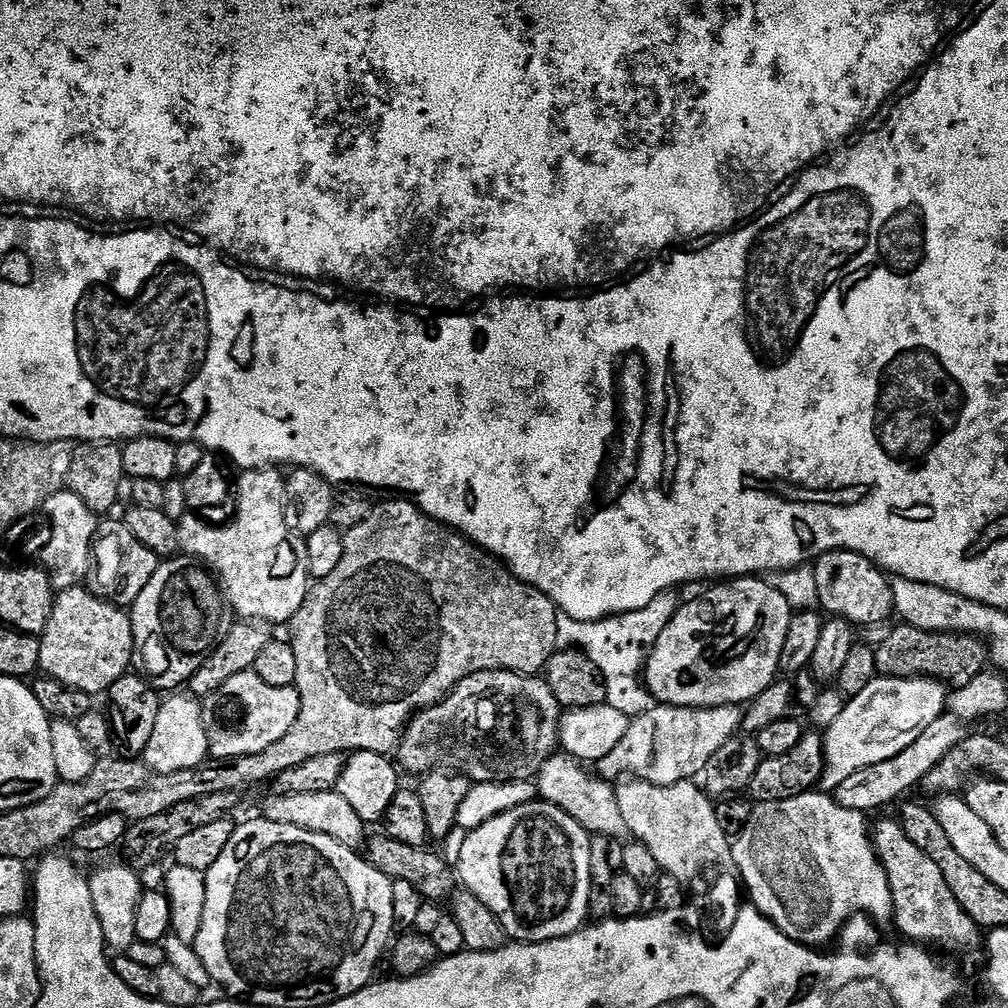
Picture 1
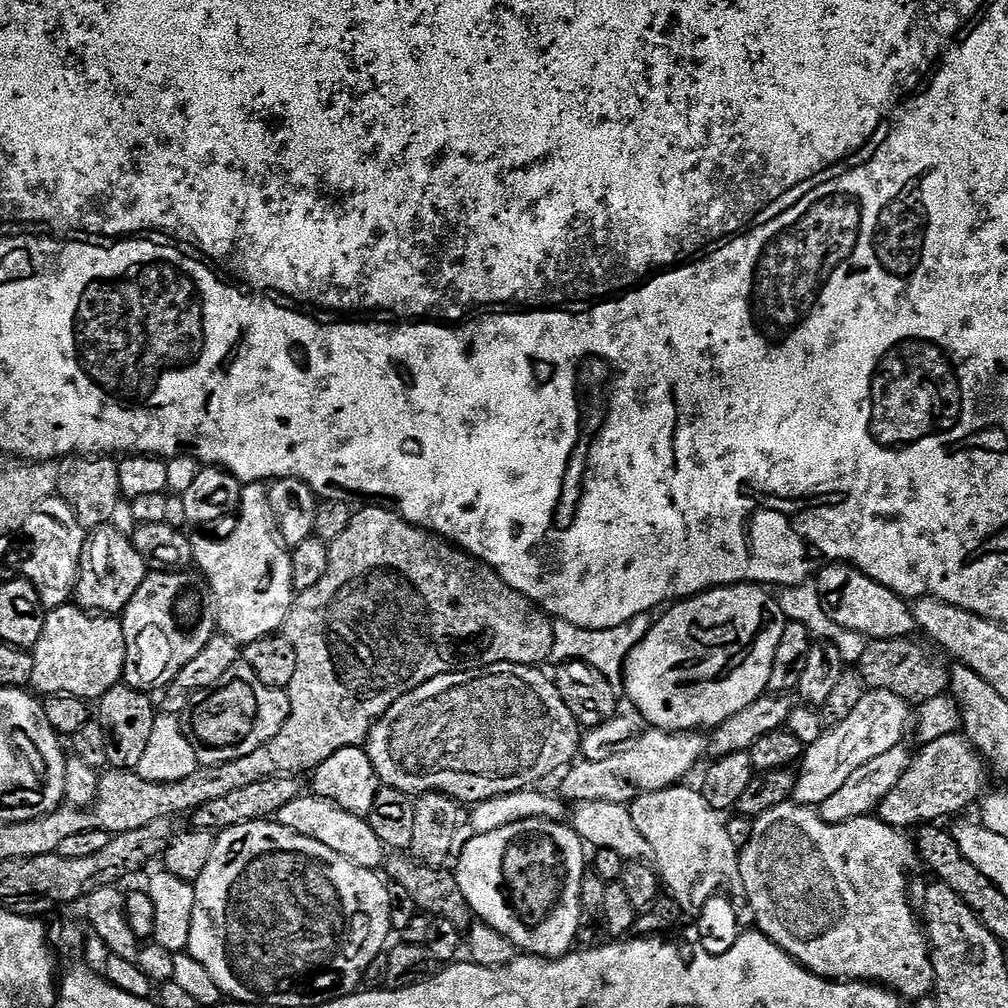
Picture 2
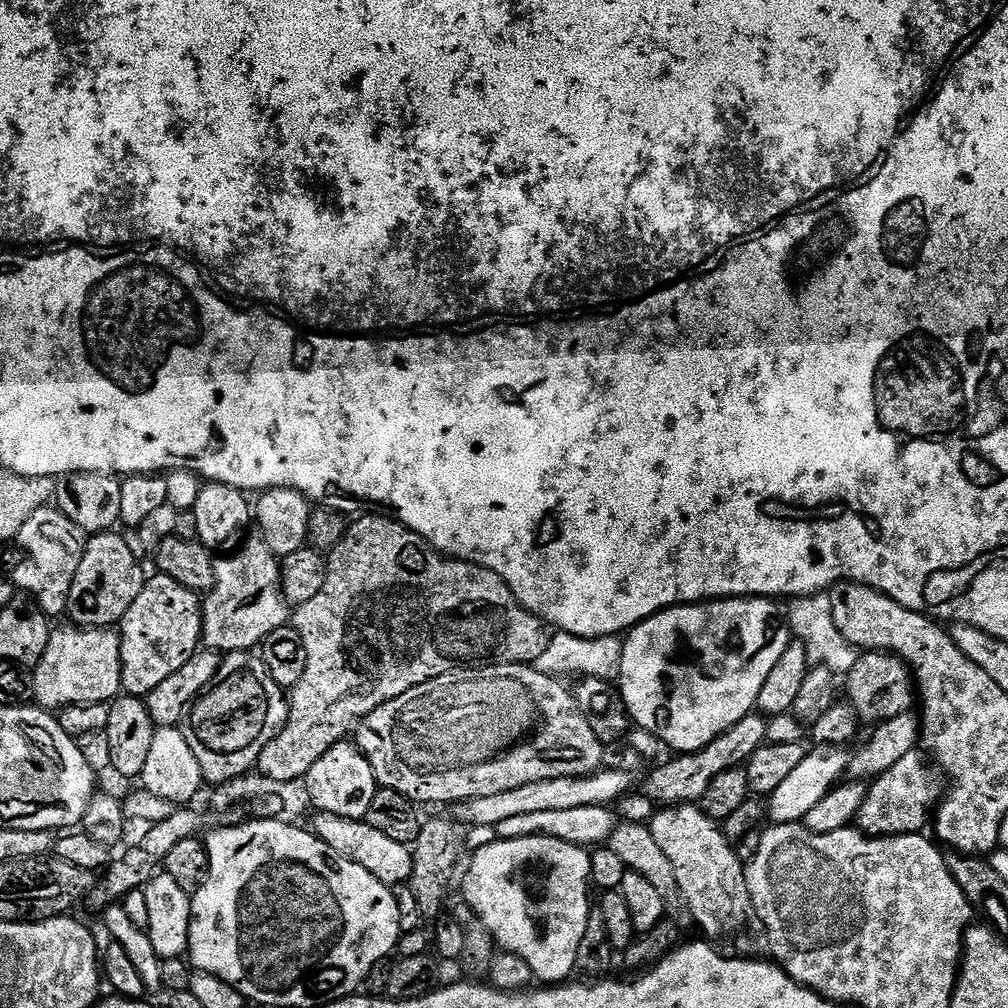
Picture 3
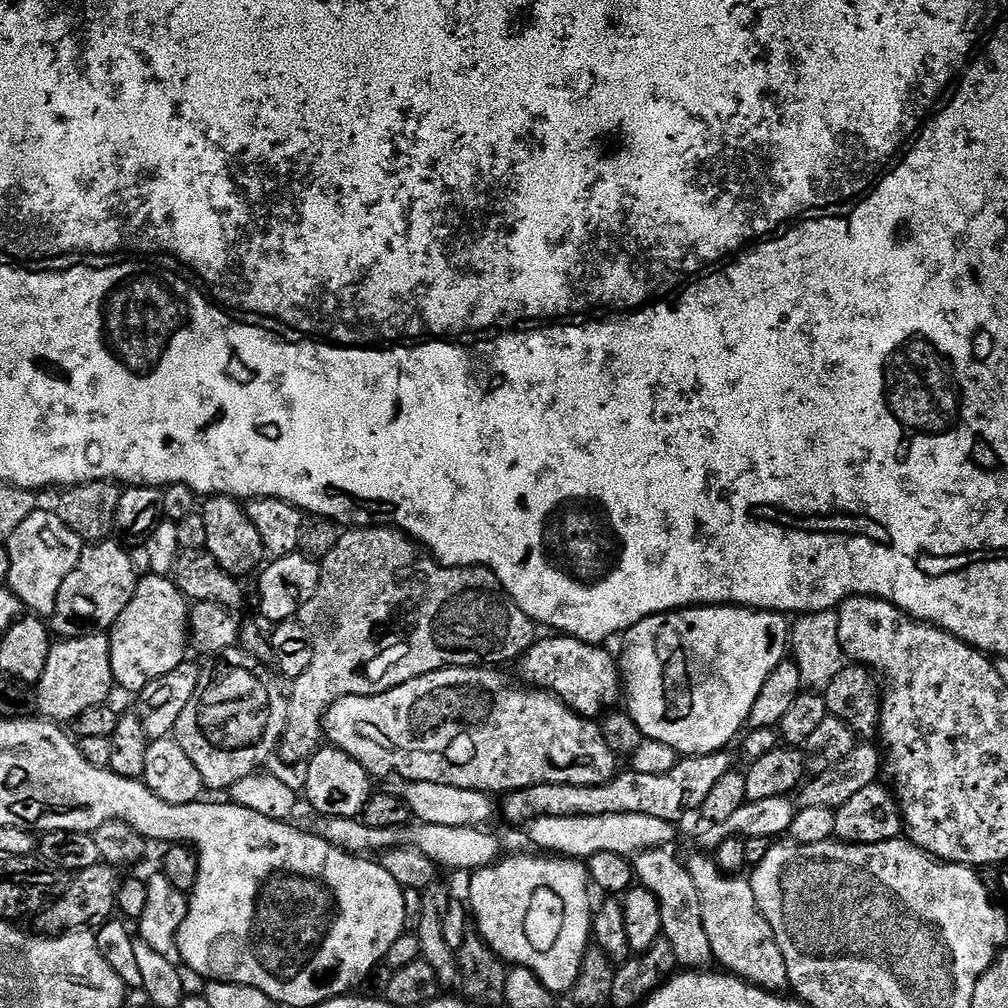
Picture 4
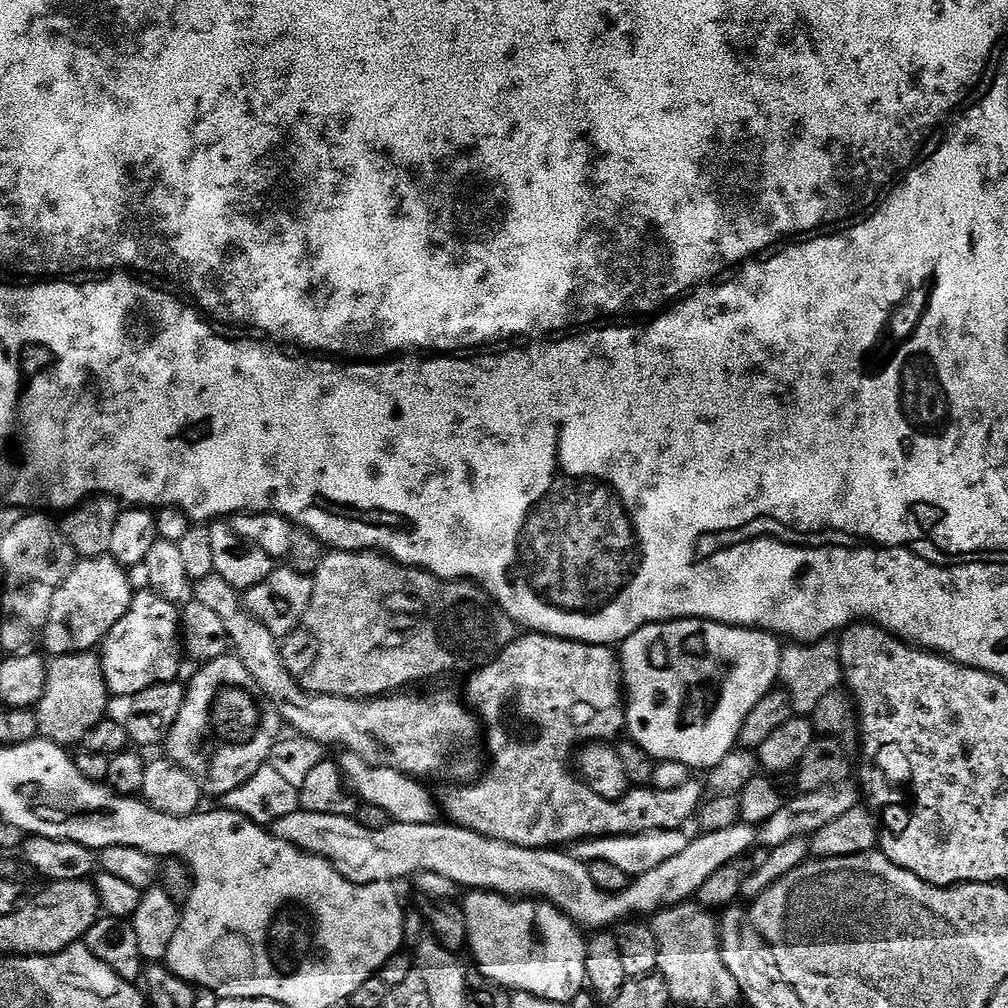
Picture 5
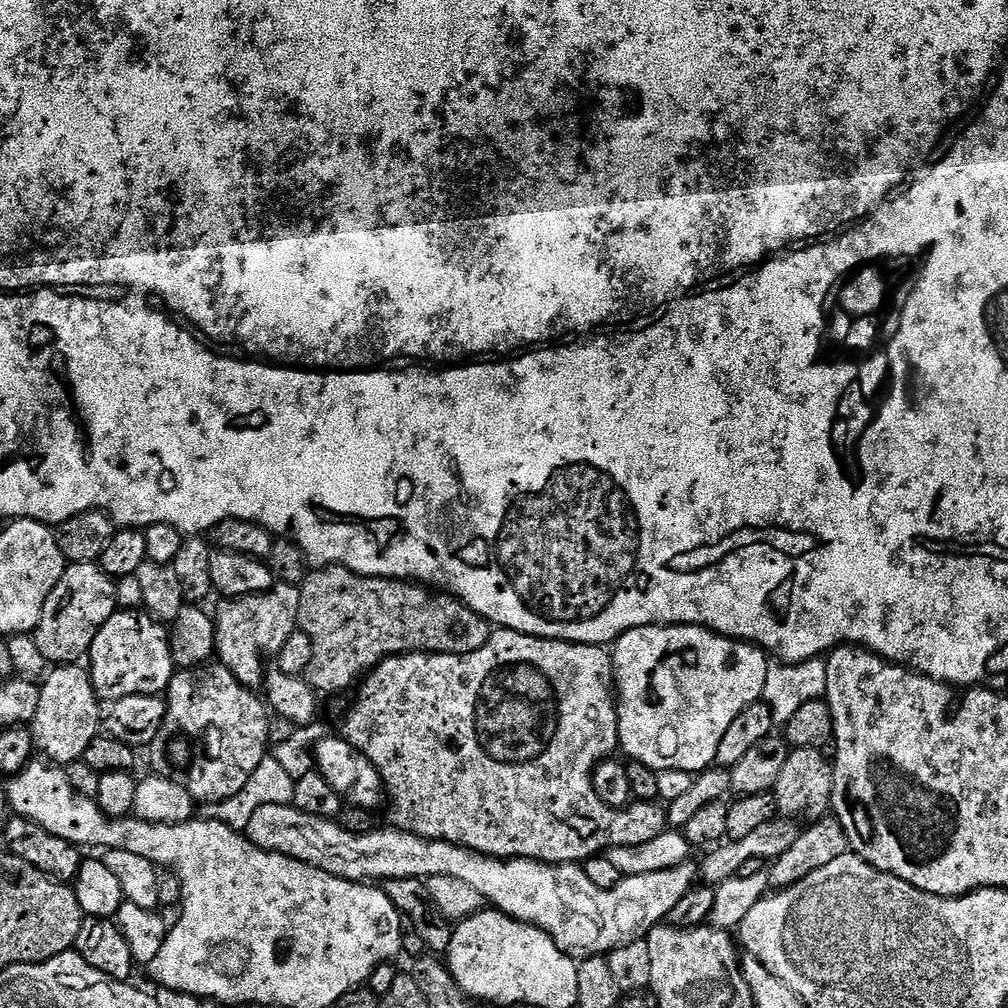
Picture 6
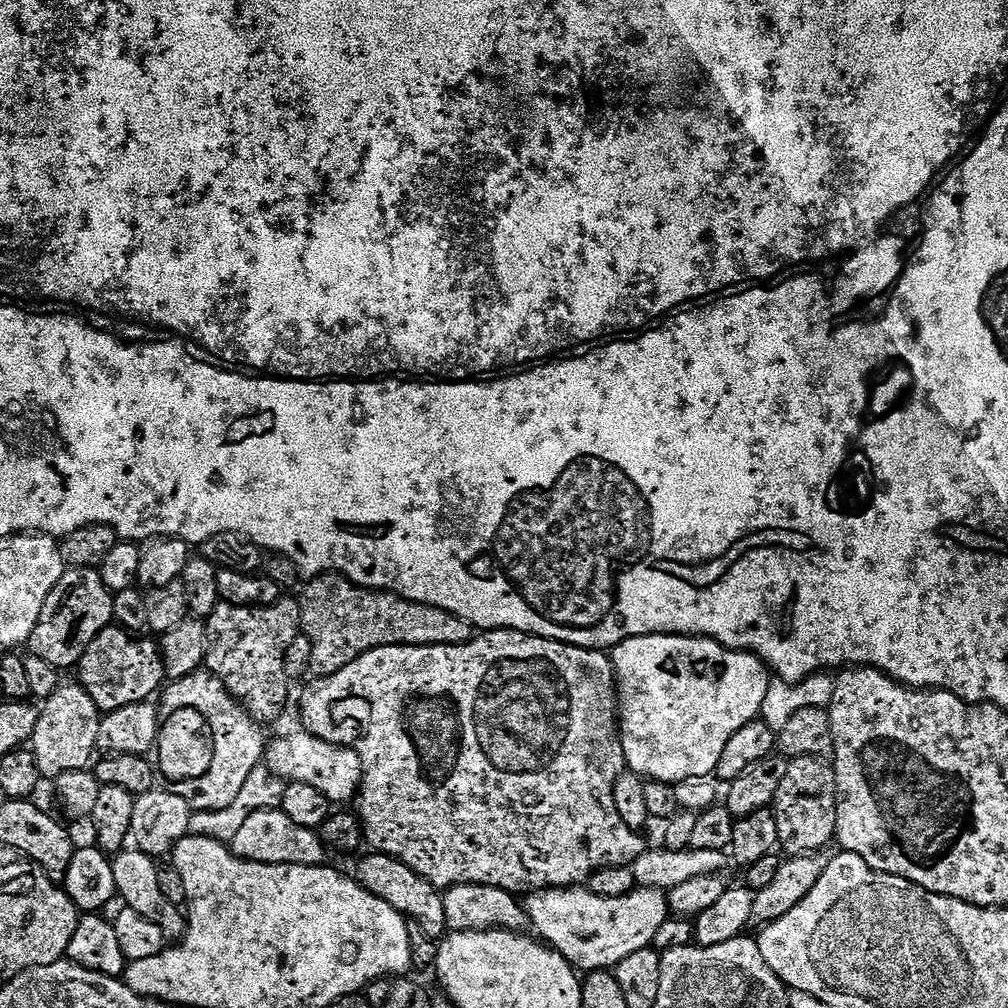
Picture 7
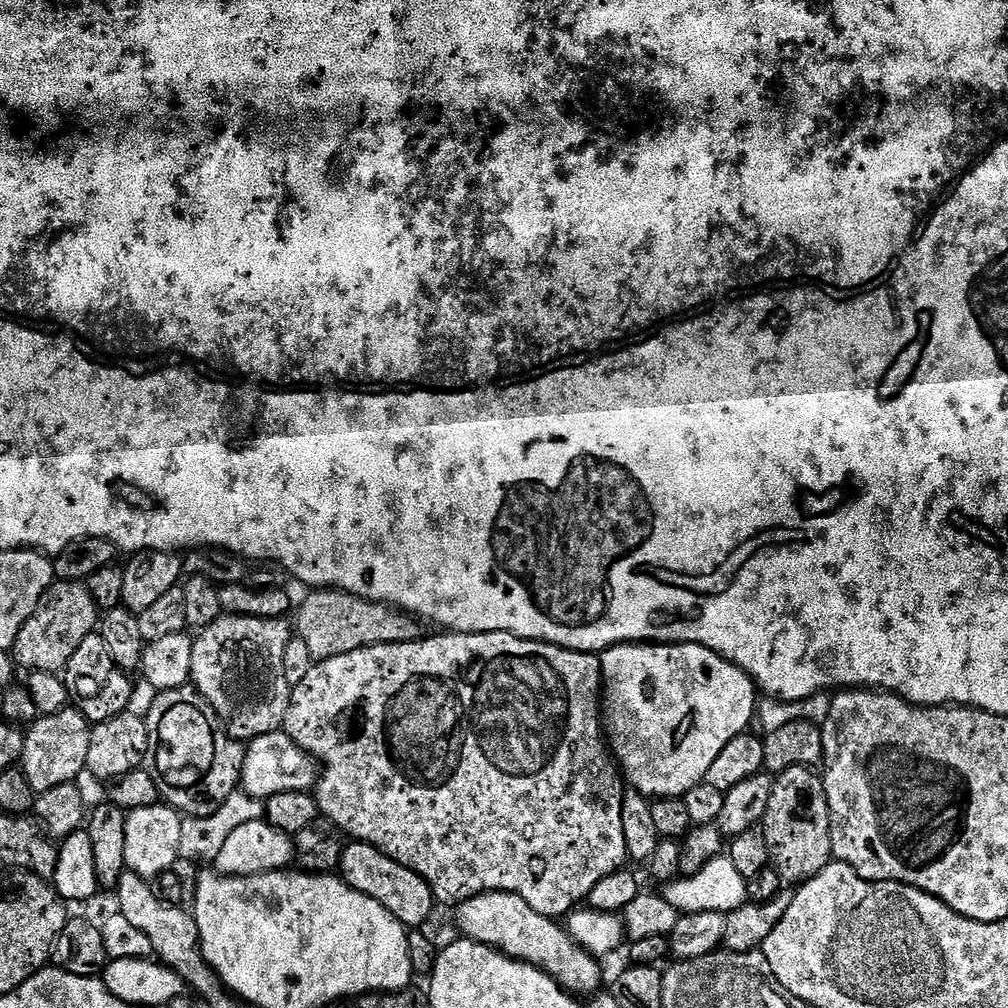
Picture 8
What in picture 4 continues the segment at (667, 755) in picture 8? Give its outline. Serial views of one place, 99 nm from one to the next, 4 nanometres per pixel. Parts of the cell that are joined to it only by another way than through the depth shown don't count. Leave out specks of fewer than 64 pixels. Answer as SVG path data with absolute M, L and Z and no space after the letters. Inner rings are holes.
M693 606L675 612L662 612L658 616L647 616L645 620L629 628L623 637L624 653L618 656L618 667L622 673L623 695L628 695L626 711L635 731L640 731L651 743L663 744L665 748L671 748L673 752L685 757L708 756L711 752L725 751L729 747L728 743L736 735L741 735L740 727L743 729L747 725L750 706L754 706L754 698L758 698L766 678L770 678L772 671L786 658L790 648L790 624L784 620L787 619L777 612L762 612L743 606Z

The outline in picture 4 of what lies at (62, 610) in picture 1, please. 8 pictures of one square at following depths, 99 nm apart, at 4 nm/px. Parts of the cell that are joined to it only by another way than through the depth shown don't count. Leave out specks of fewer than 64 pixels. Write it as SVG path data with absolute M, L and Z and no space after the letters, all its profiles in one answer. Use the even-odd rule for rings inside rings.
M79 636L73 640L57 639L46 658L46 670L34 688L39 715L60 726L71 725L86 710L99 708L109 703L108 695L114 692L110 670L110 646L108 636Z

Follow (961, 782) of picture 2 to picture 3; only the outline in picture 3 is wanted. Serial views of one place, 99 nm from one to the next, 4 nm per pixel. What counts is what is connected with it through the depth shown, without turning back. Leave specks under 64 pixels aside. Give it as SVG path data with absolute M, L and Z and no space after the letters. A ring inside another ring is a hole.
M915 750L871 781L854 824L864 835L873 838L914 836L923 833L927 824L929 827L930 817L941 799L942 780L937 769L929 763L923 751Z

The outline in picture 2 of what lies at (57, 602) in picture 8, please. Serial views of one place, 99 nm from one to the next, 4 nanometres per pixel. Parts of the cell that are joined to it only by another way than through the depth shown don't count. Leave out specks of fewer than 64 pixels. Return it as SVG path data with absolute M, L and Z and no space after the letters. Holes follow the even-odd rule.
M111 523L95 529L80 561L80 580L74 596L79 607L93 614L123 613L150 571L149 561L145 553L136 547L133 537L116 527L115 523Z

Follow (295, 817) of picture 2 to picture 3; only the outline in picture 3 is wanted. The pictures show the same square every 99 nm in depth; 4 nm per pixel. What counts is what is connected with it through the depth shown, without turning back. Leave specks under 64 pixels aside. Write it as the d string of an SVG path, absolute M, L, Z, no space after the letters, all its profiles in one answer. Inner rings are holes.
M325 812L313 815L311 831L317 838L326 842L330 850L338 856L344 856L350 862L362 866L362 870L370 870L374 878L378 878L389 886L396 884L407 885L412 878L412 849L402 842L394 842L394 838L386 838L386 834L374 830L364 820L351 820L350 818L338 818Z

